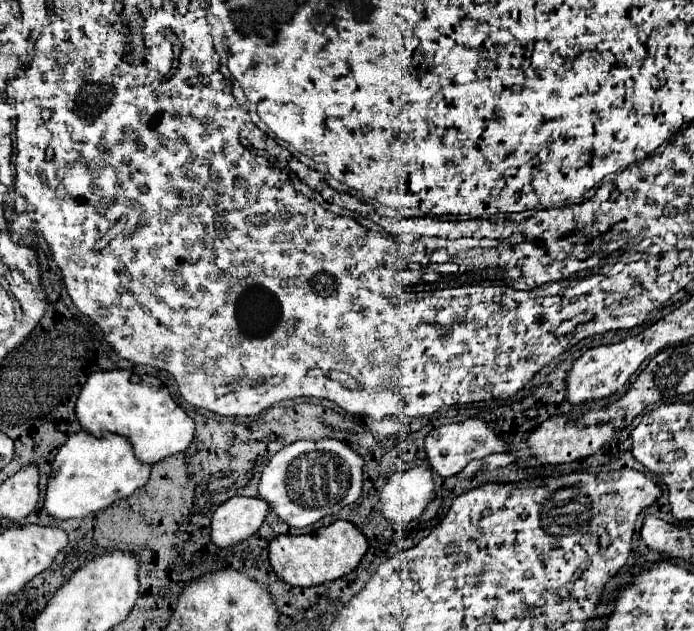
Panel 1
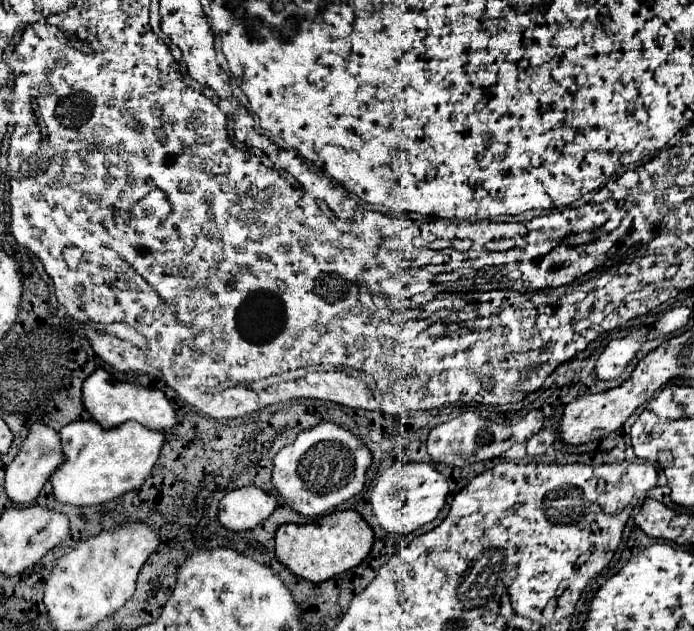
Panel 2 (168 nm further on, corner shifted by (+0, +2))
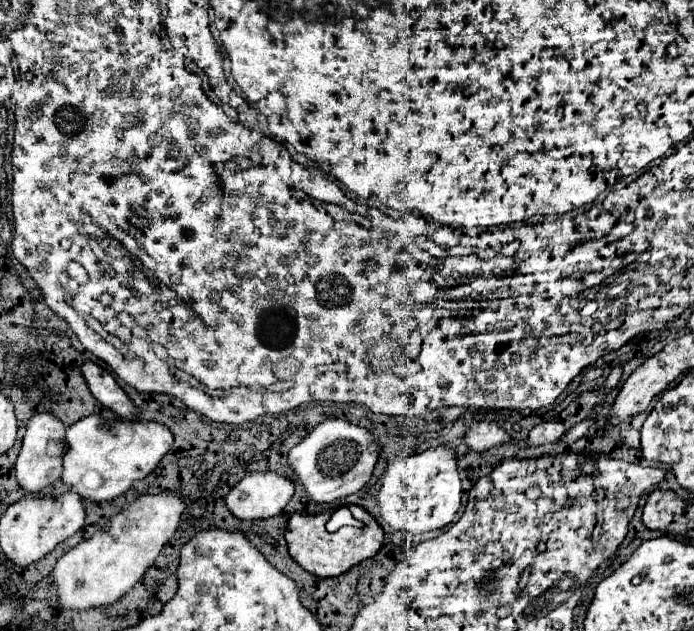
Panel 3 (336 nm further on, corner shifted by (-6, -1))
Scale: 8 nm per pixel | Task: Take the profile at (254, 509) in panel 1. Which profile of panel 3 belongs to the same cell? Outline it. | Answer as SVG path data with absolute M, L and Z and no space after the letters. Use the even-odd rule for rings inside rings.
M274 472L244 476L226 496L228 510L238 520L266 520L284 512L294 496L294 484Z

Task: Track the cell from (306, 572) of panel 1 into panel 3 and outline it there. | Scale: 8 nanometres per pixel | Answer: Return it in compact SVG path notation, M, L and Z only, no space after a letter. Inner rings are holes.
M352 506L352 516L360 522L364 522L362 528L344 526L338 532L330 534L326 532L324 524L328 518L328 512L316 514L316 516L304 516L304 514L292 514L288 528L286 528L286 544L290 556L310 574L316 578L334 578L344 572L348 572L352 566L372 558L380 548L384 540L384 530L378 526L378 522L360 506Z

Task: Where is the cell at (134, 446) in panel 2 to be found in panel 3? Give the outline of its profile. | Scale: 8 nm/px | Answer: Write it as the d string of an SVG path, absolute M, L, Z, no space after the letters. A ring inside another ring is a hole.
M96 414L86 416L72 424L66 432L62 482L84 500L114 500L130 490L136 480L146 478L168 454L172 442L174 438L170 430L158 422L122 422L104 420Z

